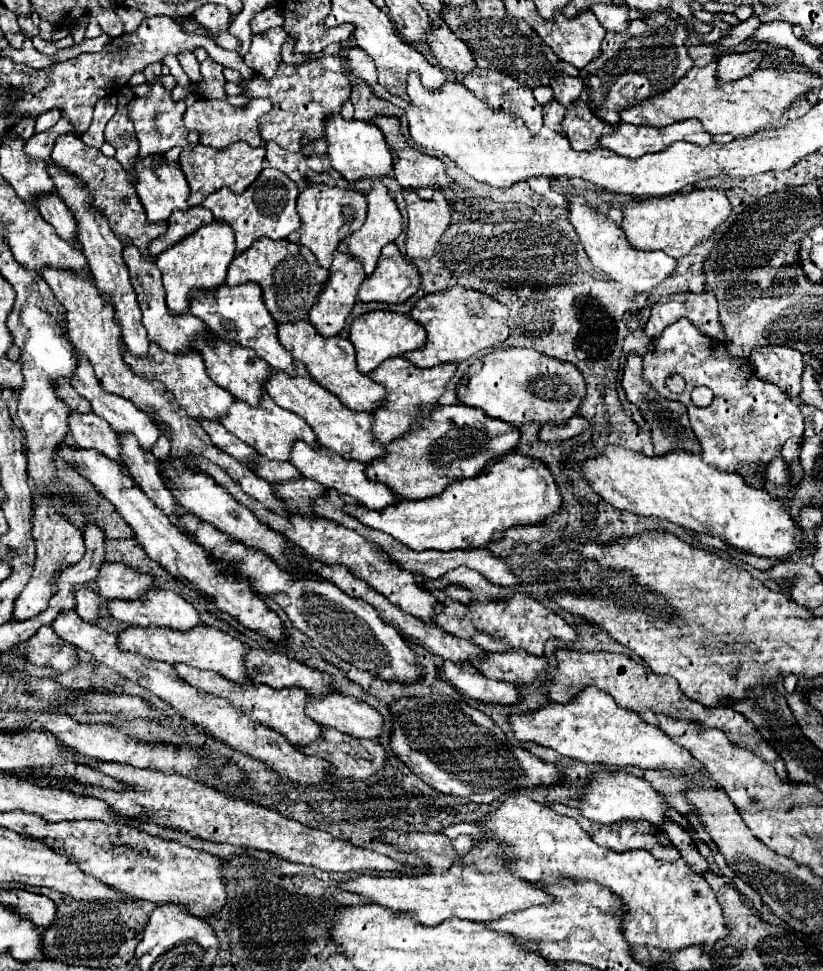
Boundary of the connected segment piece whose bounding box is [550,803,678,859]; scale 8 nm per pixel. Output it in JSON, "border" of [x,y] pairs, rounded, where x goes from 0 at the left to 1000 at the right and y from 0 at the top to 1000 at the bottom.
{"border":[[[671,827],[668,831],[673,835],[678,835],[680,839],[700,843],[710,852],[710,856],[722,864],[722,868],[727,868],[731,872],[739,872],[751,878],[768,876],[768,874],[785,874],[800,885],[824,885],[817,868],[812,868],[807,858],[787,846],[763,843],[763,846],[753,846],[753,848],[727,850],[727,848],[719,848],[717,843],[710,843],[705,839],[705,835],[700,835],[695,831],[688,831],[680,827]]]}

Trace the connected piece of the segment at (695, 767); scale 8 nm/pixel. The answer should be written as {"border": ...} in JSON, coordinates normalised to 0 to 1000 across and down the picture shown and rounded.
{"border":[[[712,708],[700,716],[697,722],[688,726],[666,724],[646,734],[620,736],[617,743],[622,747],[625,759],[632,765],[646,763],[710,786],[729,786],[736,790],[770,788],[778,792],[814,794],[821,800],[841,800],[851,794],[851,786],[846,786],[846,782],[841,782],[841,778],[836,778],[831,769],[817,765],[817,761],[812,761],[807,753],[787,747],[778,740],[778,736],[768,736],[768,732],[758,732],[756,728],[751,728],[748,722],[727,708]]]}

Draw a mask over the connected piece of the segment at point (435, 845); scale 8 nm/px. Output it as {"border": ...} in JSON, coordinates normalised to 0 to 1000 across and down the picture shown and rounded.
{"border":[[[464,854],[459,862],[467,868],[484,872],[486,876],[505,878],[513,883],[513,899],[493,899],[493,901],[476,901],[476,903],[452,903],[452,901],[435,901],[430,905],[411,909],[416,918],[435,920],[450,930],[469,934],[479,940],[496,940],[505,951],[527,955],[547,944],[591,951],[608,946],[612,940],[642,936],[656,930],[666,930],[666,922],[646,909],[629,905],[620,897],[615,897],[612,889],[608,889],[608,876],[593,868],[593,872],[578,872],[569,881],[559,883],[544,862],[535,858],[491,858],[481,854]]]}

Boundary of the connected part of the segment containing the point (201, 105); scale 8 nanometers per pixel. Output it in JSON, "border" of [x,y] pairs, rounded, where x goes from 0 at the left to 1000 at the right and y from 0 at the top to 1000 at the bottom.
{"border":[[[241,102],[236,108],[228,110],[224,118],[224,127],[228,135],[238,135],[243,139],[243,147],[260,151],[260,153],[272,153],[287,145],[299,145],[301,149],[318,149],[316,139],[313,139],[313,120],[328,114],[328,104],[326,102],[306,102],[301,110],[296,112],[282,112],[275,104],[262,104],[262,102]]]}

